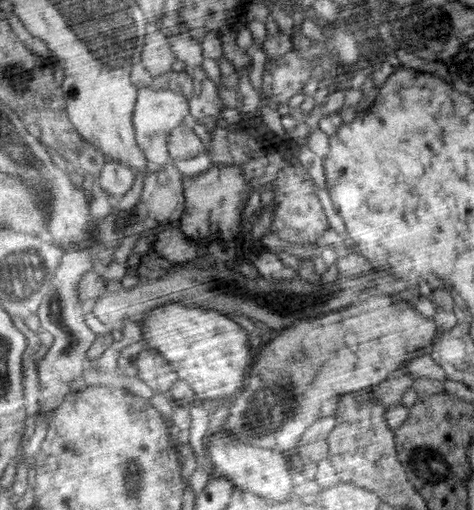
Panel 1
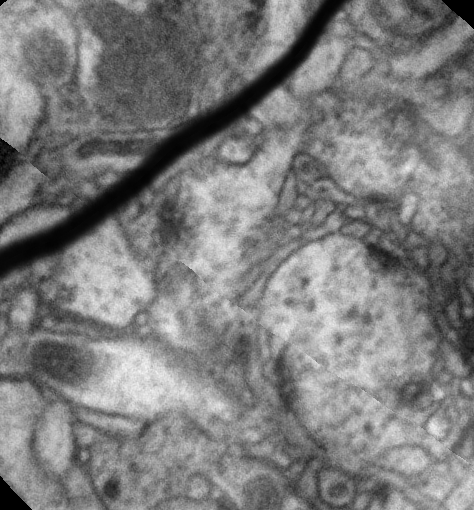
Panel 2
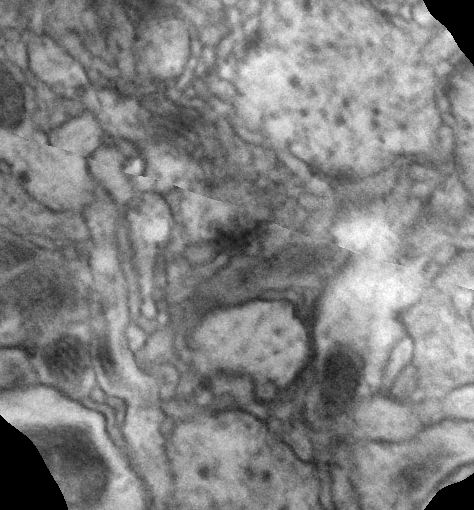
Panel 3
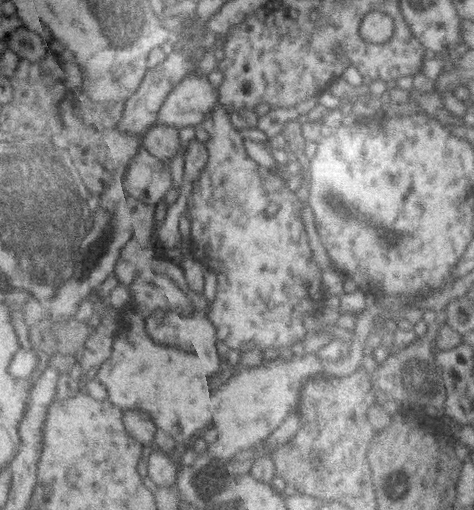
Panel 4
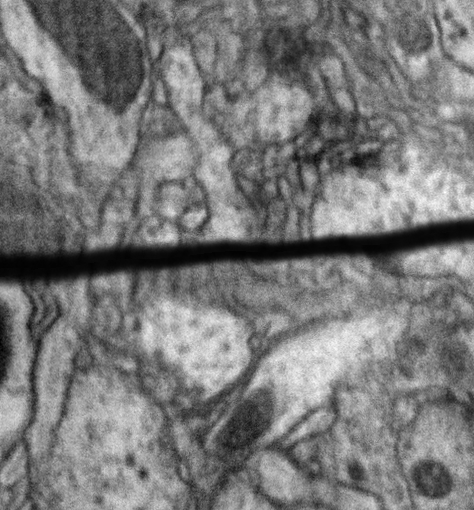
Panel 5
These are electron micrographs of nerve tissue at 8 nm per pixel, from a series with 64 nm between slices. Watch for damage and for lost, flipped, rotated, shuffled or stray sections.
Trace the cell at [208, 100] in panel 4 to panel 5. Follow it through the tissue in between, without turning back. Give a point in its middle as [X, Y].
[165, 160]

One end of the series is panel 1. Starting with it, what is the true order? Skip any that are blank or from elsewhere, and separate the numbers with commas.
1, 3, 5, 2, 4

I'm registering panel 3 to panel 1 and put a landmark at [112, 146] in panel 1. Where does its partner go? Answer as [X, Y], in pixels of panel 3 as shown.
[84, 204]

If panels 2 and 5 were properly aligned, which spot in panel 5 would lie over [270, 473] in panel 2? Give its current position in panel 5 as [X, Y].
[439, 334]

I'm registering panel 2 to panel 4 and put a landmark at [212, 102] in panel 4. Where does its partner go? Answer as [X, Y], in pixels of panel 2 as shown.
[294, 129]

